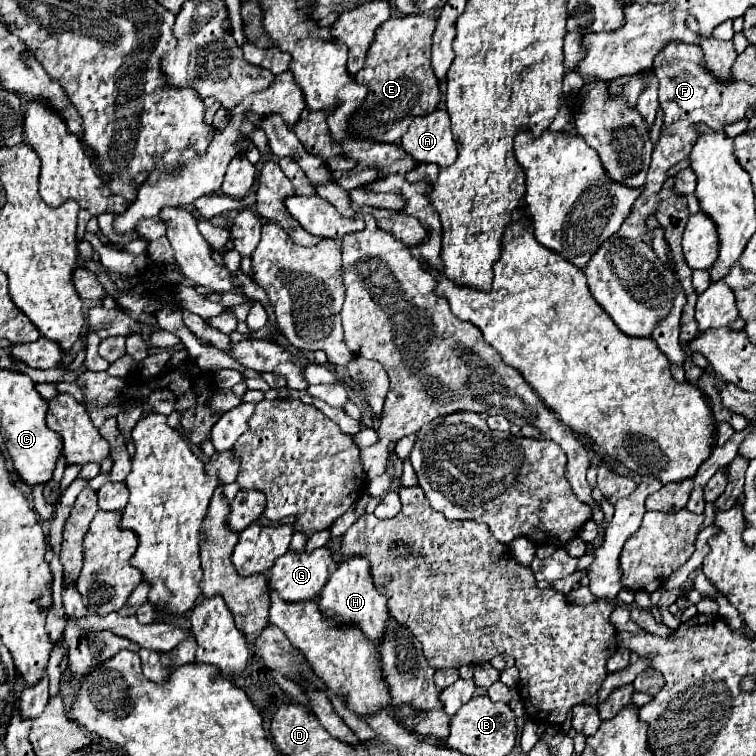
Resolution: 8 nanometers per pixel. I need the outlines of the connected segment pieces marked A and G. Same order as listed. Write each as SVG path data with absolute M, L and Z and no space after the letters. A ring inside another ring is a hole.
M436 109L426 117L416 117L402 137L402 149L416 163L436 163L448 167L458 157L458 147L450 131L450 117Z
M326 547L316 549L312 553L288 551L286 555L278 557L278 561L274 561L274 567L266 573L266 579L268 579L268 587L274 589L282 601L300 603L320 597L320 591L330 577L330 569L332 569L332 555Z

